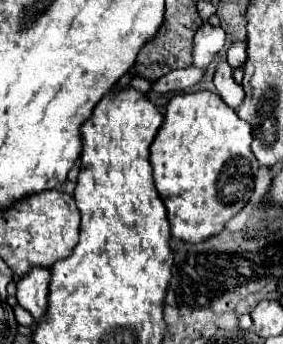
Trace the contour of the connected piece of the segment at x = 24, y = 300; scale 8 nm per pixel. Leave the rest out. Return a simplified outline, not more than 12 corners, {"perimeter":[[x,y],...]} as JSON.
{"perimeter":[[32,267],[18,283],[18,303],[38,323],[46,313],[50,271]]}

